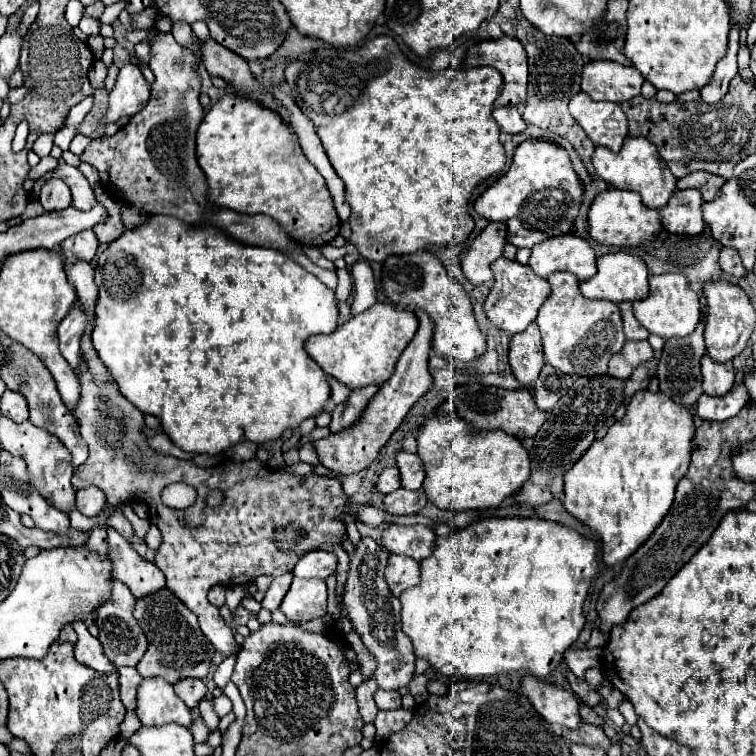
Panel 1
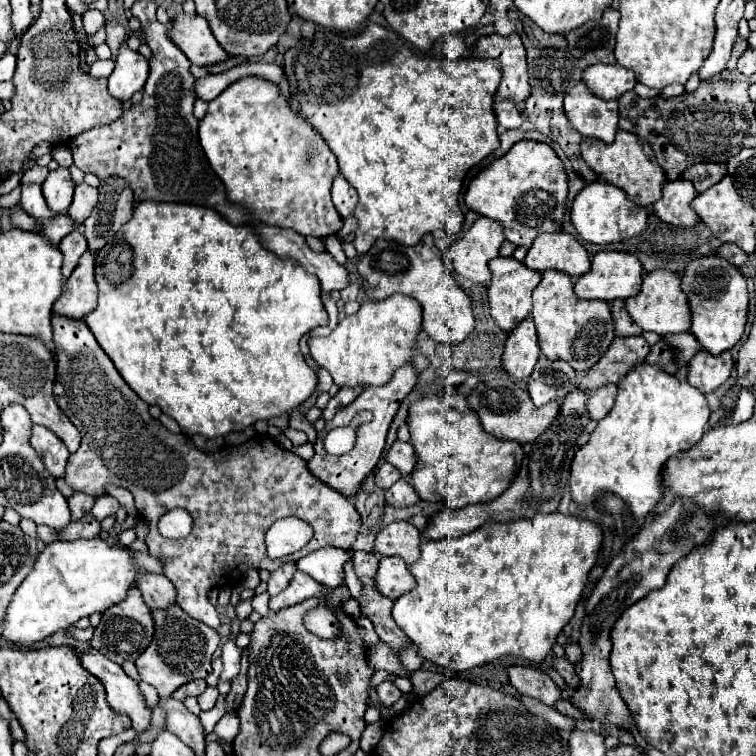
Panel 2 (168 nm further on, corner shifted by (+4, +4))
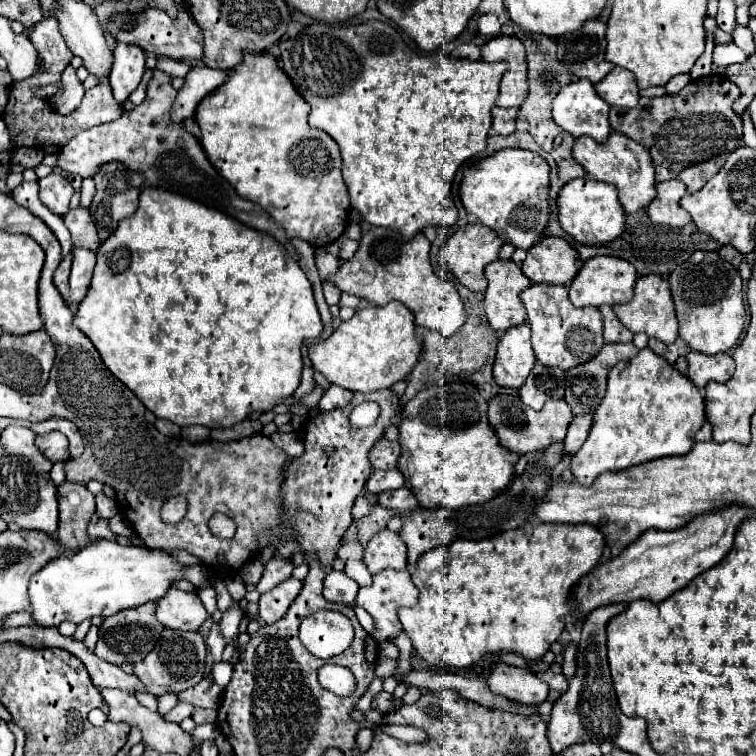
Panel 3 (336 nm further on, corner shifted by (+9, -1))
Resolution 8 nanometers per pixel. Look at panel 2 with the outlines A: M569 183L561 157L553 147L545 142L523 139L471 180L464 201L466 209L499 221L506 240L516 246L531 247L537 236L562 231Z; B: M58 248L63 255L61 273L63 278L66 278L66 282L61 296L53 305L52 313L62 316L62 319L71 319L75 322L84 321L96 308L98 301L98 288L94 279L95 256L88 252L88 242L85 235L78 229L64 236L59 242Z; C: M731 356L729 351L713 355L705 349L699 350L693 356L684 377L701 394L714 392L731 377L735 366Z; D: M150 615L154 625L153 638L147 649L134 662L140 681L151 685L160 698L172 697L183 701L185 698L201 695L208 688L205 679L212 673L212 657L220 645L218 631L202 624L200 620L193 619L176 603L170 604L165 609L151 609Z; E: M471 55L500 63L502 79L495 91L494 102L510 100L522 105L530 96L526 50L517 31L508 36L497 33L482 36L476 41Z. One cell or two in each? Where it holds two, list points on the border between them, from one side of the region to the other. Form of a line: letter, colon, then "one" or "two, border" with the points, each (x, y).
A: one
B: two, border (87, 250), (78, 260), (68, 278)
C: one
D: two, border (204, 679), (198, 678), (183, 683), (172, 696)
E: one

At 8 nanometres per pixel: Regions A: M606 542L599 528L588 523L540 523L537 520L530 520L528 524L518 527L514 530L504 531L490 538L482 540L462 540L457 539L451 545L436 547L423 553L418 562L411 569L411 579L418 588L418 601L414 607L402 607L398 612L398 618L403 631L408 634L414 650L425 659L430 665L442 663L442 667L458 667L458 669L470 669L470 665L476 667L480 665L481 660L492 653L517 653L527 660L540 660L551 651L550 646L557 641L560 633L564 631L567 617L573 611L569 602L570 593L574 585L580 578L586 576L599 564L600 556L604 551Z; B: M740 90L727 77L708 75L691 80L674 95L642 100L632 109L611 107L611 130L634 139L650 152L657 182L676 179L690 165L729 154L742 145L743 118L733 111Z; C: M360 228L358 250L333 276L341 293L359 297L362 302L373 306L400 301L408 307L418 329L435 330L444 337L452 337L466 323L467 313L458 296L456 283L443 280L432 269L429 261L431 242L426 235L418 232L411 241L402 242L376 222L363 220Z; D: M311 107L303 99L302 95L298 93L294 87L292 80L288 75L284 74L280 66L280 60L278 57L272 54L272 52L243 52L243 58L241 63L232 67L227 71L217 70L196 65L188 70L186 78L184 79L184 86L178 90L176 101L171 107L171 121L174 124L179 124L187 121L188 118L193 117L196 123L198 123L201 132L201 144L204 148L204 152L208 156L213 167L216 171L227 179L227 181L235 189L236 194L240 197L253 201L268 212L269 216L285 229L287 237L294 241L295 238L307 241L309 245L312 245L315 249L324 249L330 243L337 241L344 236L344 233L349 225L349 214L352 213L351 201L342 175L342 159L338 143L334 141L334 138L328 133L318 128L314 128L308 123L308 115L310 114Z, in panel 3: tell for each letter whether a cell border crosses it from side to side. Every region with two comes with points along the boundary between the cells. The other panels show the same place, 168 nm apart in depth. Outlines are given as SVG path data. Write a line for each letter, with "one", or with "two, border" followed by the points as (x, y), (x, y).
A: one
B: one
C: one
D: two, border (227, 71), (227, 79), (214, 88), (195, 107), (193, 116)

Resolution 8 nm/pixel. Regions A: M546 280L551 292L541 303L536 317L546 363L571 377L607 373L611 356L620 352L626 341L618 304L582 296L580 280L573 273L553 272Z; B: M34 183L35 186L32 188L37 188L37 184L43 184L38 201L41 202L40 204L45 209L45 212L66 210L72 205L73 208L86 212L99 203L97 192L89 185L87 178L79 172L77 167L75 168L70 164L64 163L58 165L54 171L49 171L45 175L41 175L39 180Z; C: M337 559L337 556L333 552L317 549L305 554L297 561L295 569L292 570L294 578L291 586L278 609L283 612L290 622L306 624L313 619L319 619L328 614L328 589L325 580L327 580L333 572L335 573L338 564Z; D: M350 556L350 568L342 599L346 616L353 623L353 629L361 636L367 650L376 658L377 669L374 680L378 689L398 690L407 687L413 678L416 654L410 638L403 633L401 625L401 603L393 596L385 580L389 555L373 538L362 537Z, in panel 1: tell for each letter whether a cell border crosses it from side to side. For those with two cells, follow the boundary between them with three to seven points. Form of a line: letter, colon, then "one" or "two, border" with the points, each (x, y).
A: one
B: two, border (43, 184), (49, 177), (58, 176), (68, 187), (72, 204)
C: two, border (294, 577), (320, 578), (324, 580)
D: one

